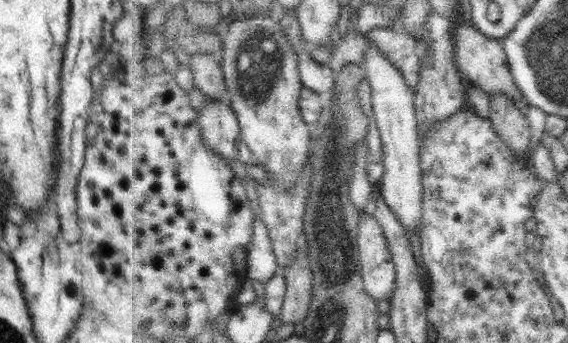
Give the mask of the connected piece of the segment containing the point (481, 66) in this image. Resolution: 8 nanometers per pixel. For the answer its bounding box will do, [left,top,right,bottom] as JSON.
[457,19,525,104]

